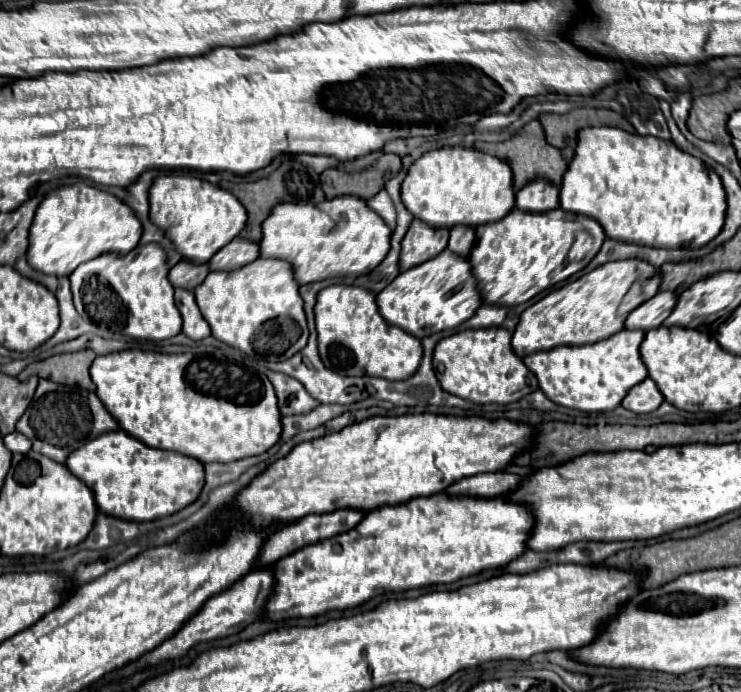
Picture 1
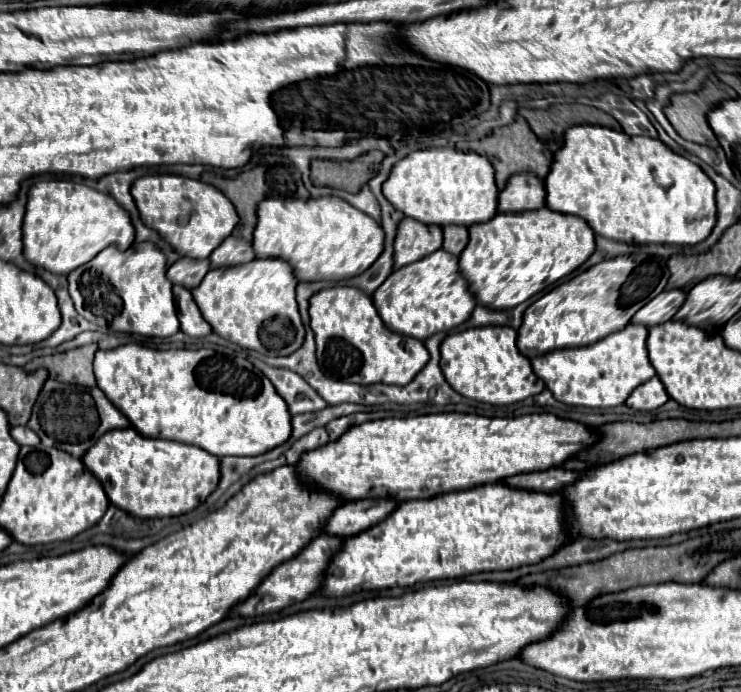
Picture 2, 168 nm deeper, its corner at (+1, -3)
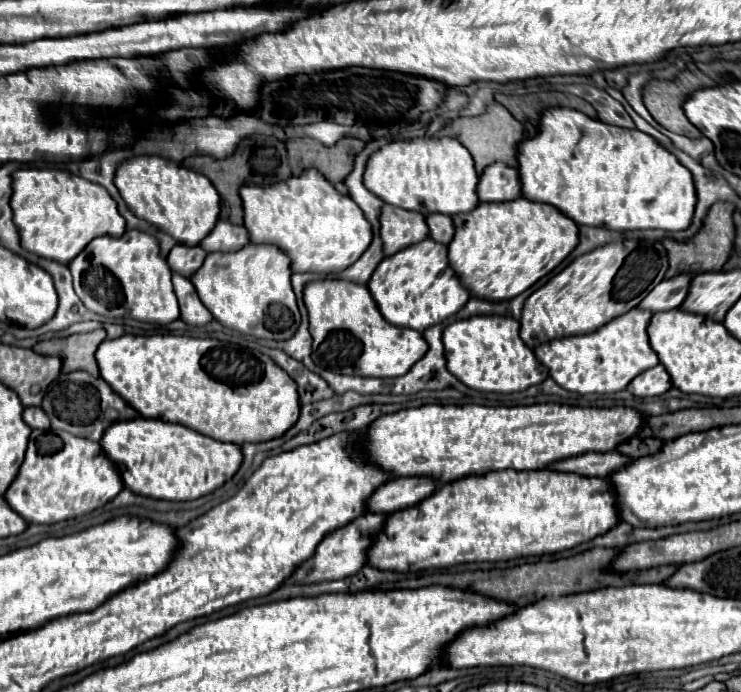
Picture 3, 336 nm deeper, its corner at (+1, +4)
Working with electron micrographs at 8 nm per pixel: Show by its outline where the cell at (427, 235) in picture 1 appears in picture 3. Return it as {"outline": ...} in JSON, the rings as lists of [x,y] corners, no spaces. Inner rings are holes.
{"outline":[[[384,204],[380,210],[380,238],[384,242],[384,254],[396,254],[398,250],[416,244],[428,236],[428,226],[422,214],[400,210]]]}

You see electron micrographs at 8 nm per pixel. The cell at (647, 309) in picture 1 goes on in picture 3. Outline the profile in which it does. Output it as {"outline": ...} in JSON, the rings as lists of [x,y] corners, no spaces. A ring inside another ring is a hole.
{"outline":[[[678,274],[674,278],[662,280],[658,286],[654,286],[654,290],[640,302],[642,310],[652,310],[652,312],[664,312],[664,310],[672,310],[678,308],[686,294],[688,294],[688,286],[690,286],[690,276],[688,274]]]}

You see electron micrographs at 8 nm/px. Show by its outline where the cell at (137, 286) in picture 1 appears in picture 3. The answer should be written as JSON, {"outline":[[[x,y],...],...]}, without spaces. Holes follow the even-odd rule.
{"outline":[[[126,230],[120,238],[94,238],[72,262],[70,272],[74,290],[88,310],[108,316],[124,318],[130,314],[136,320],[168,324],[180,316],[178,300],[172,288],[172,270],[160,256],[158,240],[140,230]]]}

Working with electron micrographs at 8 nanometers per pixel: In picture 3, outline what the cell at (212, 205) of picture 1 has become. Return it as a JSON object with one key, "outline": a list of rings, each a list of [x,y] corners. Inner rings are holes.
{"outline":[[[160,156],[128,158],[116,168],[114,184],[128,208],[142,220],[158,226],[176,242],[196,246],[214,228],[220,214],[220,196],[204,174]]]}

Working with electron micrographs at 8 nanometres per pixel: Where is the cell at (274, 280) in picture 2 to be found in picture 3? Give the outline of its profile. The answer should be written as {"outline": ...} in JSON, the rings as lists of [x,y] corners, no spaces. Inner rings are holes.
{"outline":[[[248,244],[232,254],[208,254],[190,280],[202,304],[222,326],[256,338],[288,340],[300,326],[290,274],[288,256],[278,246]]]}

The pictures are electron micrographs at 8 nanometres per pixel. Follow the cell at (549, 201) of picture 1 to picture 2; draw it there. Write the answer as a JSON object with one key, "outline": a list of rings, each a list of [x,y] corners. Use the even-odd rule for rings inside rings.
{"outline":[[[516,173],[508,179],[504,191],[500,191],[498,211],[514,213],[514,211],[532,211],[546,205],[546,189],[544,181],[534,173]]]}

